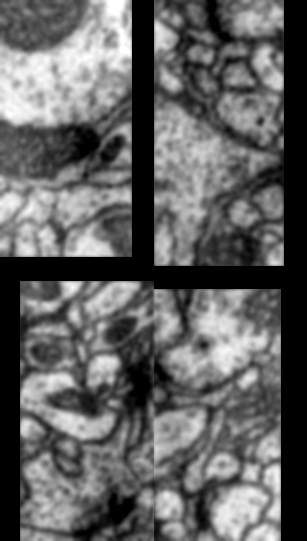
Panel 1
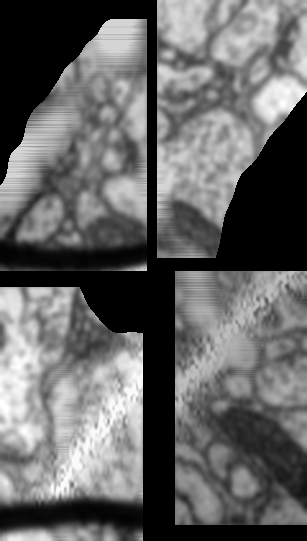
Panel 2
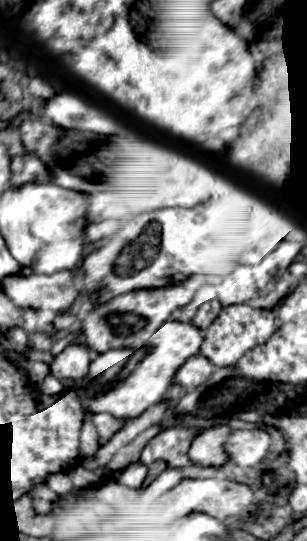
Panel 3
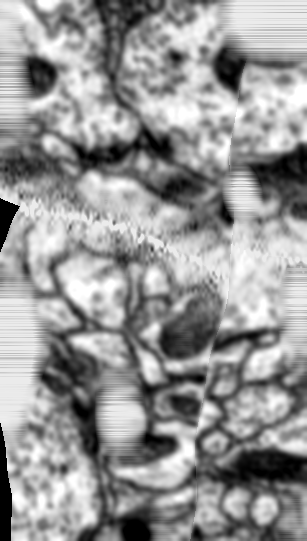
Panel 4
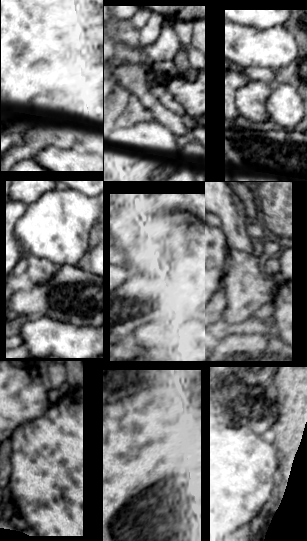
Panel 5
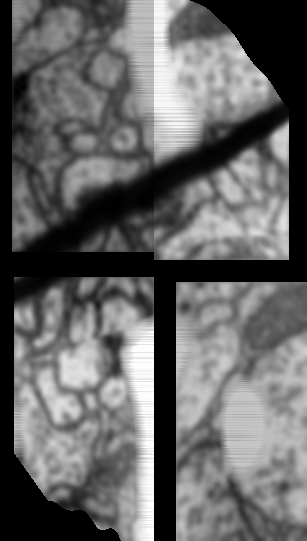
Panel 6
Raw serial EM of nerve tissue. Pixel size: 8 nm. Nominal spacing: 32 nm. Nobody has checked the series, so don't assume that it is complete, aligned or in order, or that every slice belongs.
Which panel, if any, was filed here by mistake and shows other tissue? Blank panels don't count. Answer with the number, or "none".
none

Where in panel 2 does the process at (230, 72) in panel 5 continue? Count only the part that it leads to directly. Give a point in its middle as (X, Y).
(203, 432)

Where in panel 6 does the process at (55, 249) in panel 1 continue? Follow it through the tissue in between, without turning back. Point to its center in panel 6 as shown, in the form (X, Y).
(229, 187)

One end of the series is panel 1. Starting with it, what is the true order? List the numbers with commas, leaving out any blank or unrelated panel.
1, 6, 4, 5, 3, 2

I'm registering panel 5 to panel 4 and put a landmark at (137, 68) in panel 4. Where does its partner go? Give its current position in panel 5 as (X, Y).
(31, 459)

